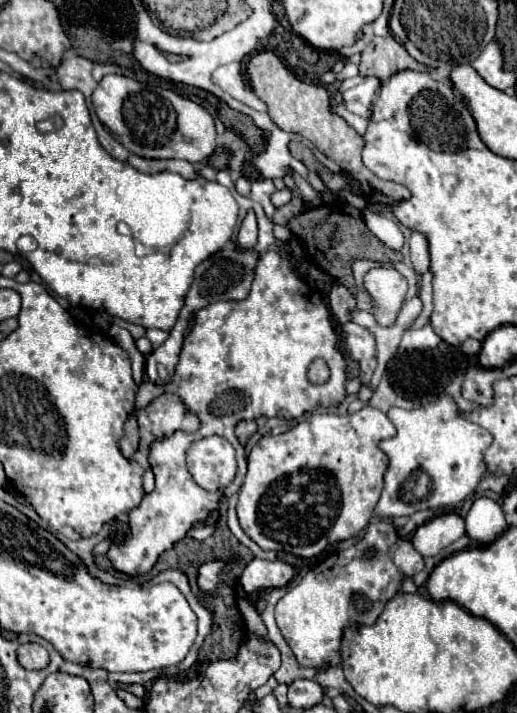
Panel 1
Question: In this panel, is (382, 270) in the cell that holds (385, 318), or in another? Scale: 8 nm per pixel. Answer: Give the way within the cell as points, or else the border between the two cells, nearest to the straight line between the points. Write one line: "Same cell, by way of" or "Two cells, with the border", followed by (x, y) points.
Same cell, by way of (385, 294)

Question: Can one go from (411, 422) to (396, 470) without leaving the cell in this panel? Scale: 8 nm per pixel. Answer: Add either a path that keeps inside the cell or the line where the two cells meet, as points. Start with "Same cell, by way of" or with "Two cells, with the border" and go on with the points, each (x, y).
Same cell, by way of (414, 451)

